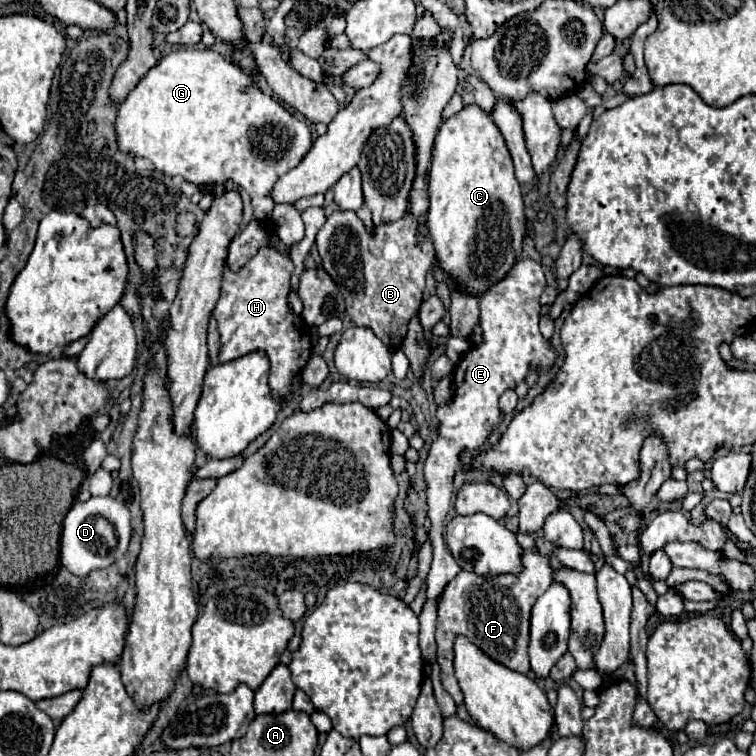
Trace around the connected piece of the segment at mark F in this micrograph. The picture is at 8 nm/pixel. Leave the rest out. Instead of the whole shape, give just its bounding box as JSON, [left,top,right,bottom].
[437,550,553,704]

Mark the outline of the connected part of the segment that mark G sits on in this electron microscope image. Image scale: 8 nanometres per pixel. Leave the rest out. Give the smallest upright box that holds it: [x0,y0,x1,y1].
[115,48,313,222]

